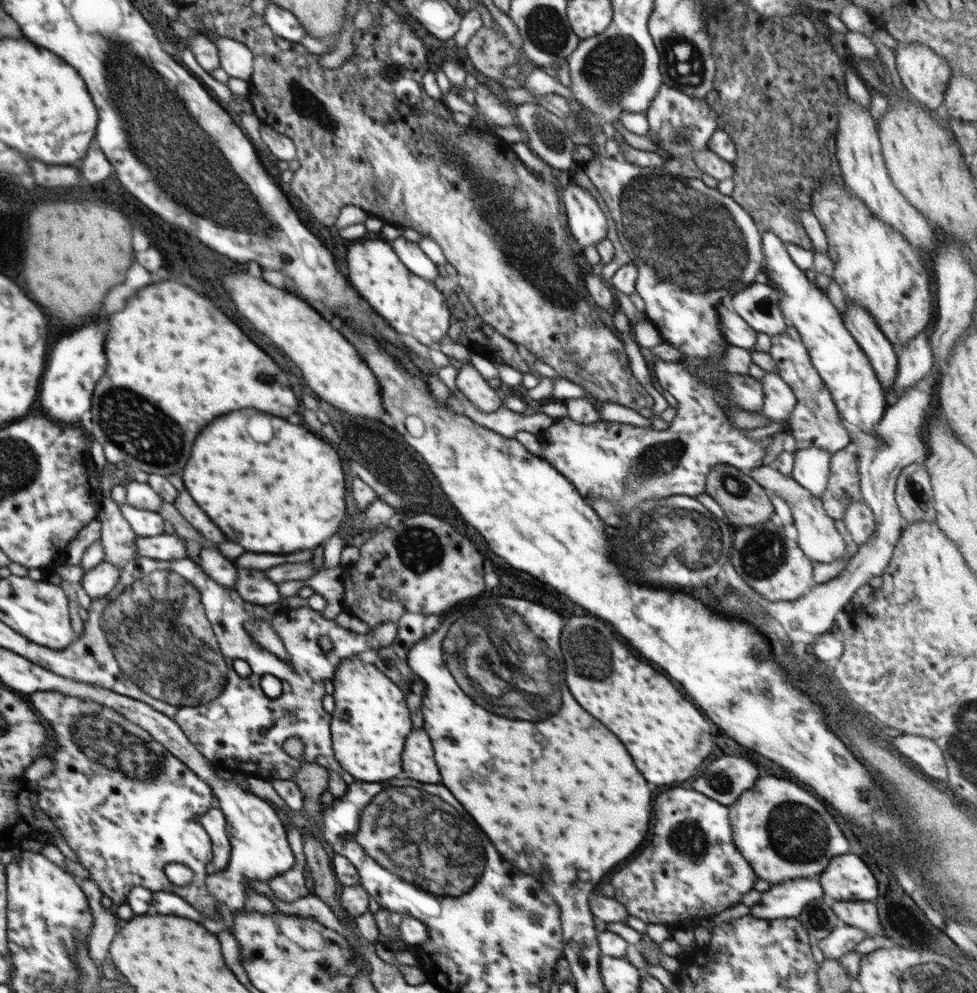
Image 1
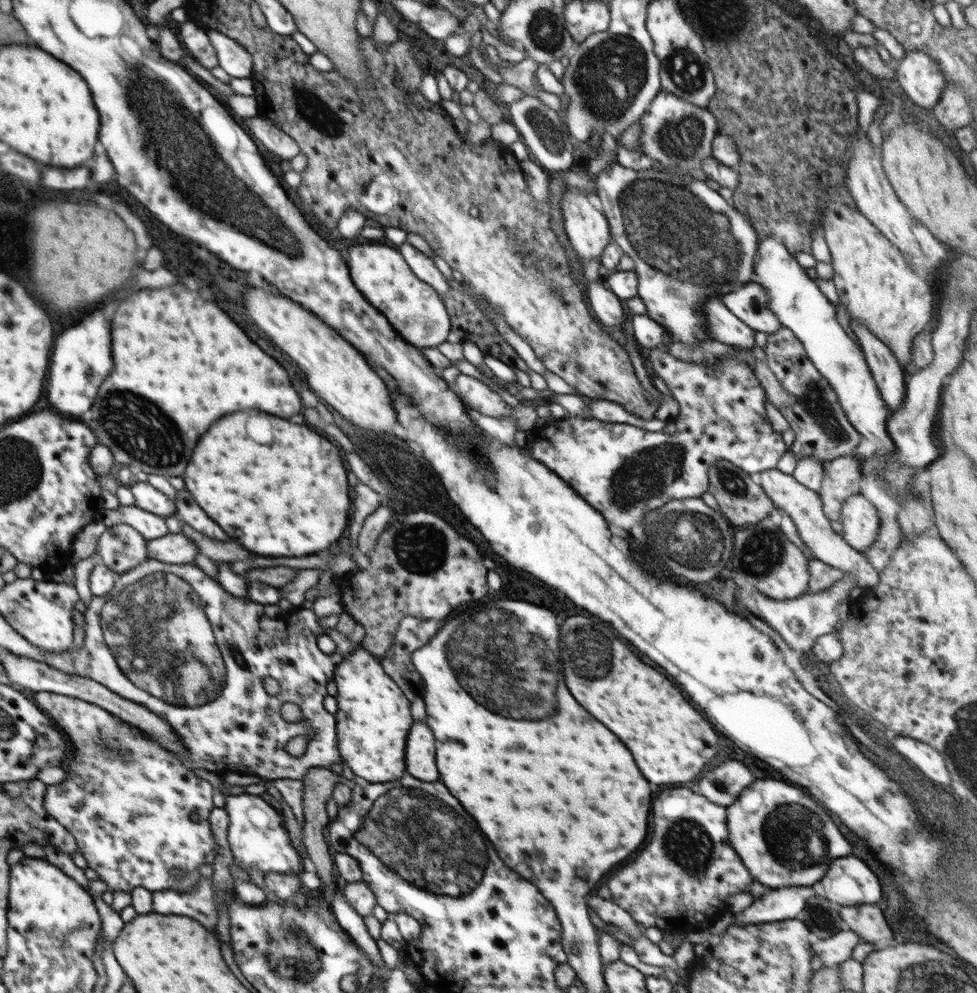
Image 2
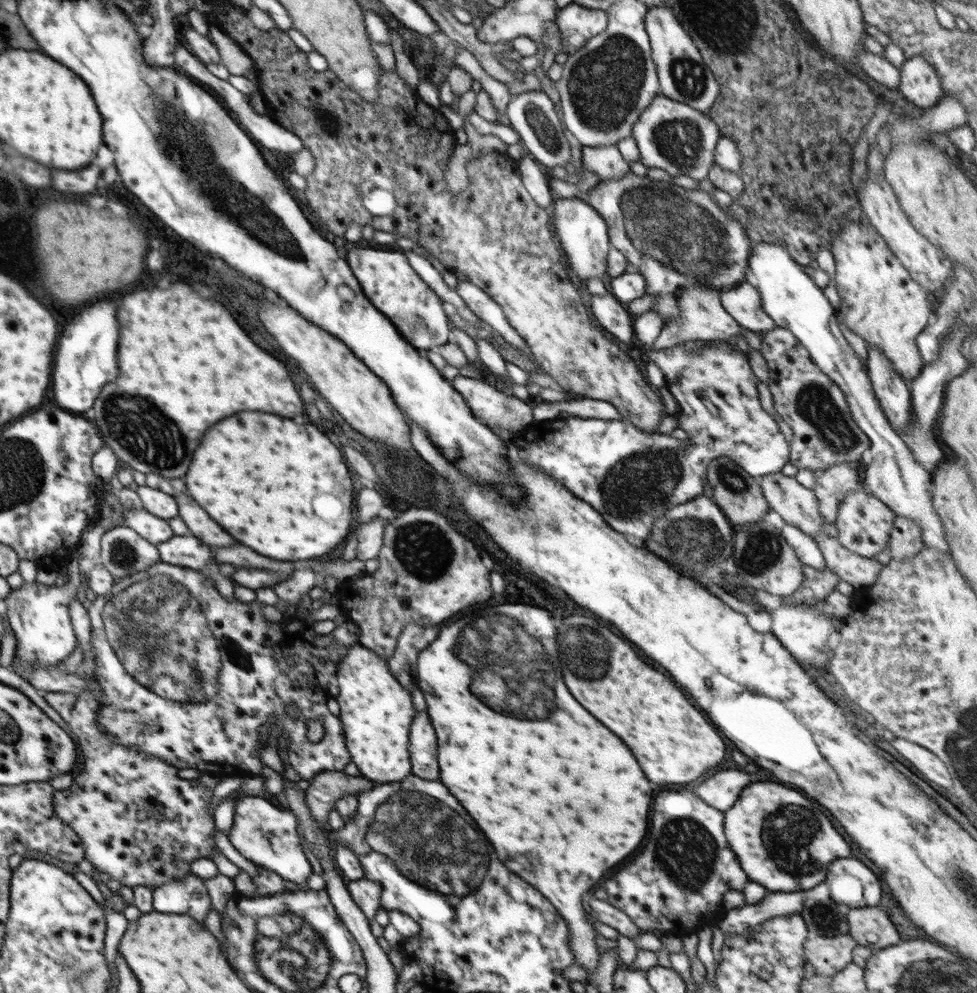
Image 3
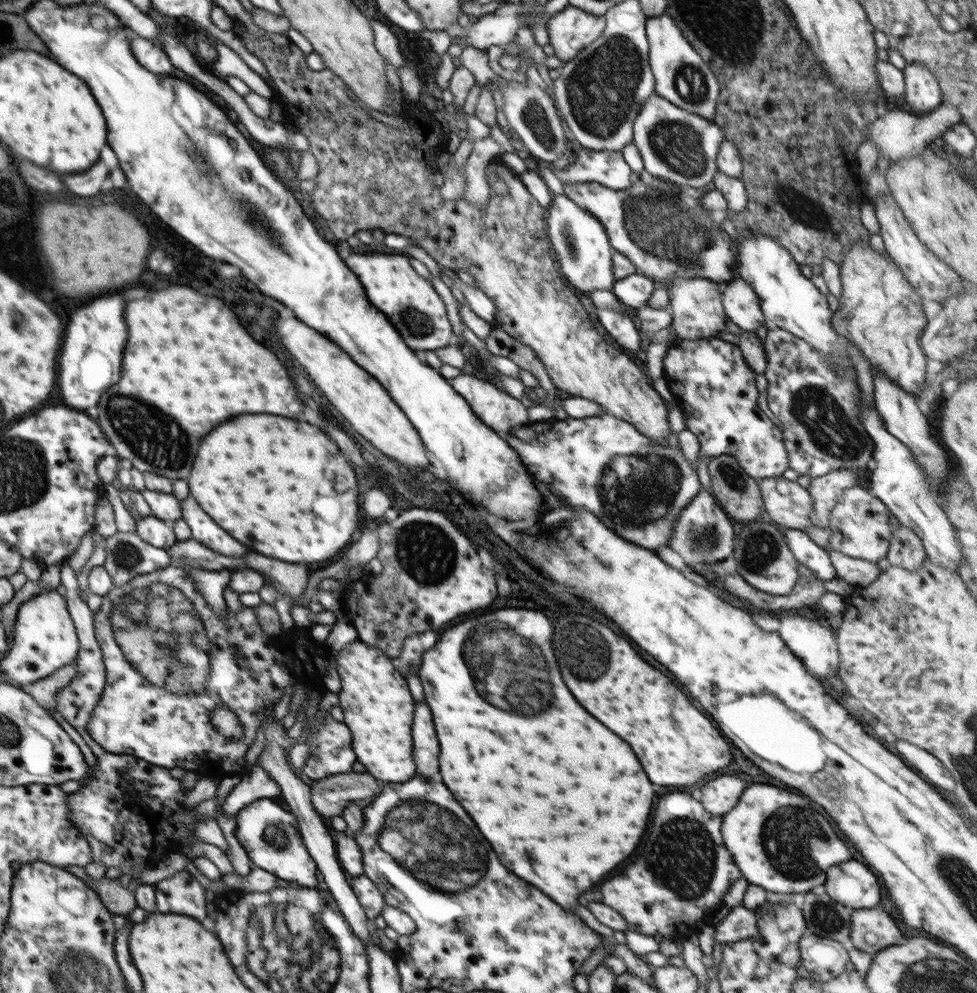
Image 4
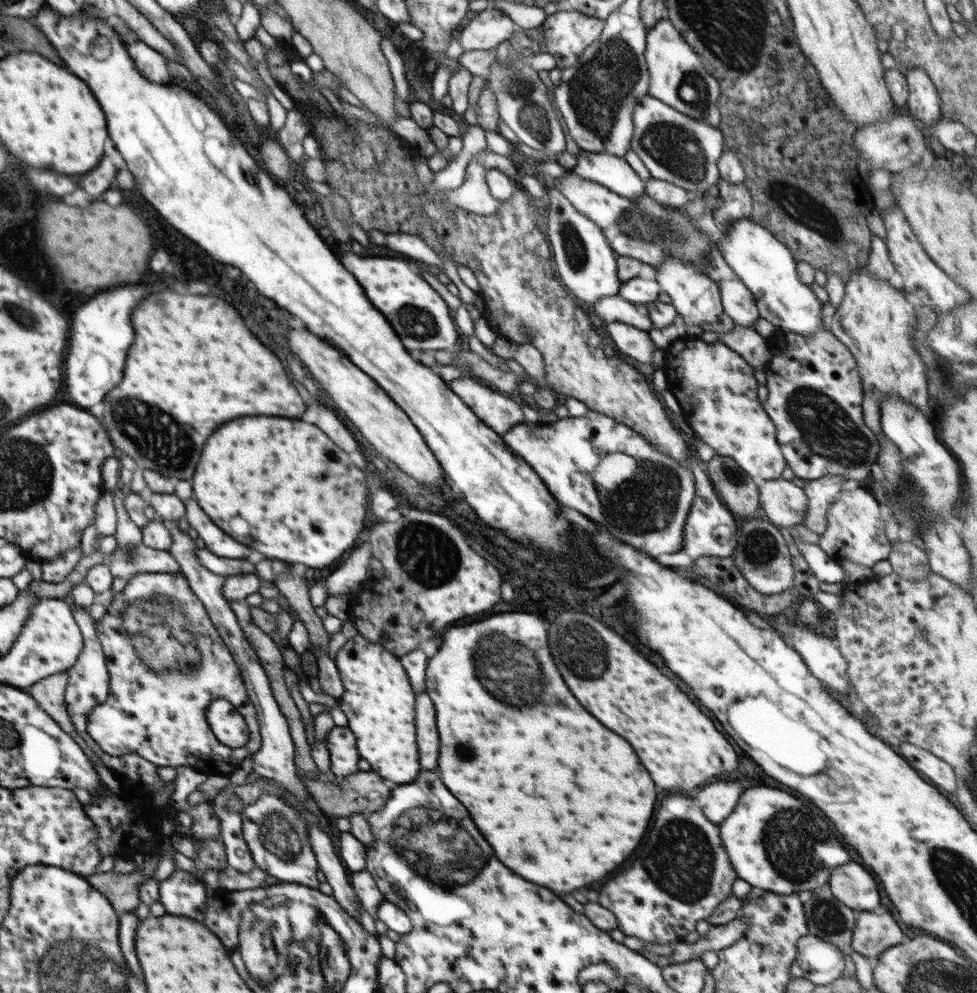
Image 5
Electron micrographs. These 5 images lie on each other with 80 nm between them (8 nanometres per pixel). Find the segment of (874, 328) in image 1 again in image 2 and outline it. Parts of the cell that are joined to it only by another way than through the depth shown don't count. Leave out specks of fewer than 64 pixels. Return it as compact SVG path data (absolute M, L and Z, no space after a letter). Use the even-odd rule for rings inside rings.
M851 319L851 329L859 340L874 382L886 403L888 414L898 410L905 399L906 376L892 351L861 322Z

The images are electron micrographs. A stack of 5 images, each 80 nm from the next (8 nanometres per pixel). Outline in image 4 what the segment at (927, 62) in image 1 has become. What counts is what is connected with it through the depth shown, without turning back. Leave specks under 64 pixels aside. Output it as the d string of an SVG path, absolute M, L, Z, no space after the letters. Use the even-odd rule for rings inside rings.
M919 62L907 63L903 69L905 100L917 114L932 113L943 102L941 88L930 69Z

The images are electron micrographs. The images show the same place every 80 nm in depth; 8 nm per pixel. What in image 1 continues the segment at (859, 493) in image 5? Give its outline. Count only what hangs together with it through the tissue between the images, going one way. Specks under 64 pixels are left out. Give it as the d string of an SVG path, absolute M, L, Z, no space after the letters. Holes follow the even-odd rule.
M863 500L852 501L846 507L843 521L850 538L858 545L868 542L876 528L874 514Z

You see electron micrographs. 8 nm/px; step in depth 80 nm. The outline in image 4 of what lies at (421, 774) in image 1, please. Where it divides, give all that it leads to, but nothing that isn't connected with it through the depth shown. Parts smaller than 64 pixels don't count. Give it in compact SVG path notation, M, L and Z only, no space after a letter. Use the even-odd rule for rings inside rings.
M426 702L416 704L412 740L414 740L414 760L416 760L418 772L424 776L436 774L438 772L438 738L432 722L432 712Z

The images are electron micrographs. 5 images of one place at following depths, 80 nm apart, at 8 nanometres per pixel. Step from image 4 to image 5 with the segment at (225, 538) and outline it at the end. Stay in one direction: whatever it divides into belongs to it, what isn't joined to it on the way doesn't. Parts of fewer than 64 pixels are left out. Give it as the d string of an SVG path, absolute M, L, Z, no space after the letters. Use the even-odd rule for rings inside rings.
M186 500L185 502L186 515L185 518L190 526L199 534L198 542L201 546L210 550L216 556L222 558L246 558L250 554L250 548L232 540L228 534L224 534L198 506L196 500Z

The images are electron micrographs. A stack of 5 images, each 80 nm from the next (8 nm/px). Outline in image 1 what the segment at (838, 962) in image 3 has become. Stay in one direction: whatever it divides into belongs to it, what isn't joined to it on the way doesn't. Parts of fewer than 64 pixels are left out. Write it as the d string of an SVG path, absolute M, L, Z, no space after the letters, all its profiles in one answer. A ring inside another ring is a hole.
M844 925L832 931L832 933L818 941L818 947L823 951L824 959L832 959L838 961L844 954L855 951L858 944L868 937L864 931L854 926Z

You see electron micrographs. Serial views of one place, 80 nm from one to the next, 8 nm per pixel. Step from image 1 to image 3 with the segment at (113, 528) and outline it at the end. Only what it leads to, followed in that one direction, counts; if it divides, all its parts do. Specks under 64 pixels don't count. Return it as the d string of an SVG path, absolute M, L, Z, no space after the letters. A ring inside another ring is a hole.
M116 527L106 531L101 538L99 561L116 581L142 572L160 560L158 547L144 540L132 528Z

